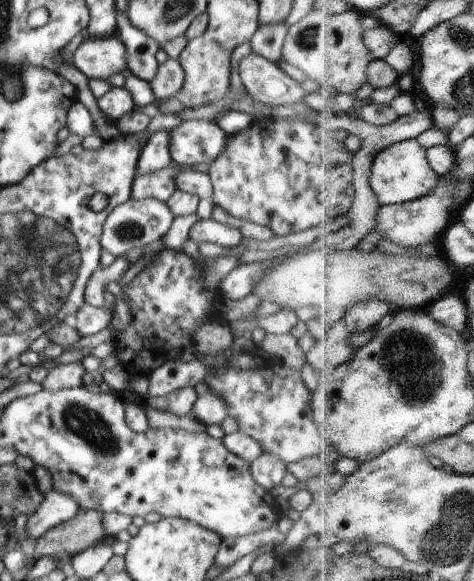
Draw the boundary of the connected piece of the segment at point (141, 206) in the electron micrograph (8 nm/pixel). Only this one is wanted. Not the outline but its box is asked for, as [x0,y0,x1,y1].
[101,199,174,258]

